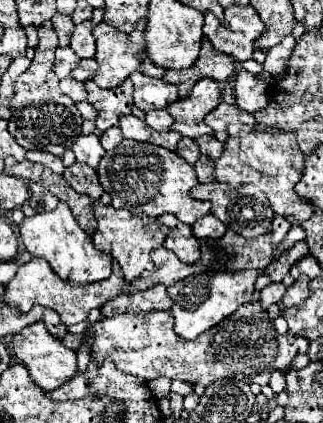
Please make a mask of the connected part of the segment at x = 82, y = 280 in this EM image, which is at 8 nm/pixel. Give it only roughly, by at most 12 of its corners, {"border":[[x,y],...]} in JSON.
{"border":[[71,209],[25,217],[19,235],[71,285],[111,275]]}

